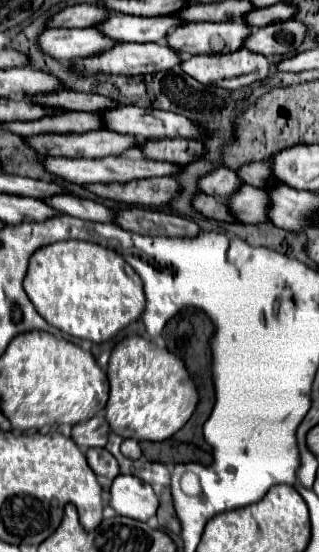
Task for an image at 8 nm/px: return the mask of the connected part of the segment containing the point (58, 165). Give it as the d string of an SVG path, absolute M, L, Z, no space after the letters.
M131 148L123 152L119 156L107 156L107 158L95 158L95 160L87 160L87 158L53 158L47 156L43 158L43 168L53 174L63 178L65 182L73 182L73 184L87 184L87 182L131 182L131 180L139 180L139 178L153 178L153 176L171 176L175 172L179 172L179 166L169 164L169 162L157 162L143 155L139 148Z

